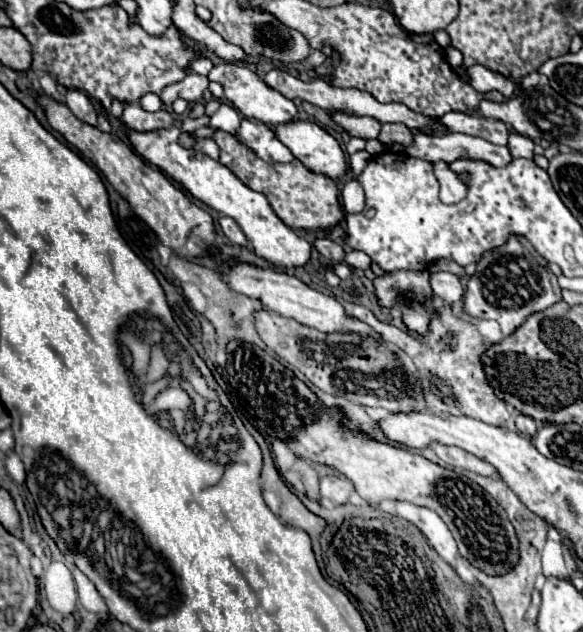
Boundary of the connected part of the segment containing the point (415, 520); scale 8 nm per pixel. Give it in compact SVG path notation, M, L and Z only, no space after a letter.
M400 500L394 502L394 508L396 508L396 514L400 518L406 518L408 522L412 522L414 526L418 526L424 532L430 546L446 562L450 562L450 564L454 562L458 548L456 548L456 542L452 538L448 526L442 522L442 518L438 518L438 514L434 514L428 508L422 508L422 506L416 506L416 504L410 504L410 502L400 502Z

